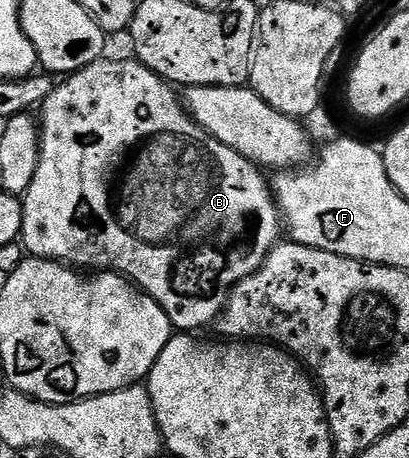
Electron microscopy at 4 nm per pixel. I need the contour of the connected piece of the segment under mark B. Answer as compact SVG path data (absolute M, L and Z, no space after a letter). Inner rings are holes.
M104 57L66 76L41 105L42 111L37 173L33 173L33 185L29 185L27 192L21 196L21 242L26 254L36 259L54 259L64 265L90 269L95 273L114 271L126 277L140 291L159 302L161 309L165 309L165 313L171 318L172 328L180 332L195 333L198 332L198 327L205 326L210 319L211 322L218 320L223 308L227 306L227 296L231 288L242 279L248 279L281 239L279 204L275 202L269 179L263 176L266 174L241 153L229 149L229 145L221 145L221 141L198 127L183 107L176 88L159 75L154 75L146 65L134 57Z

